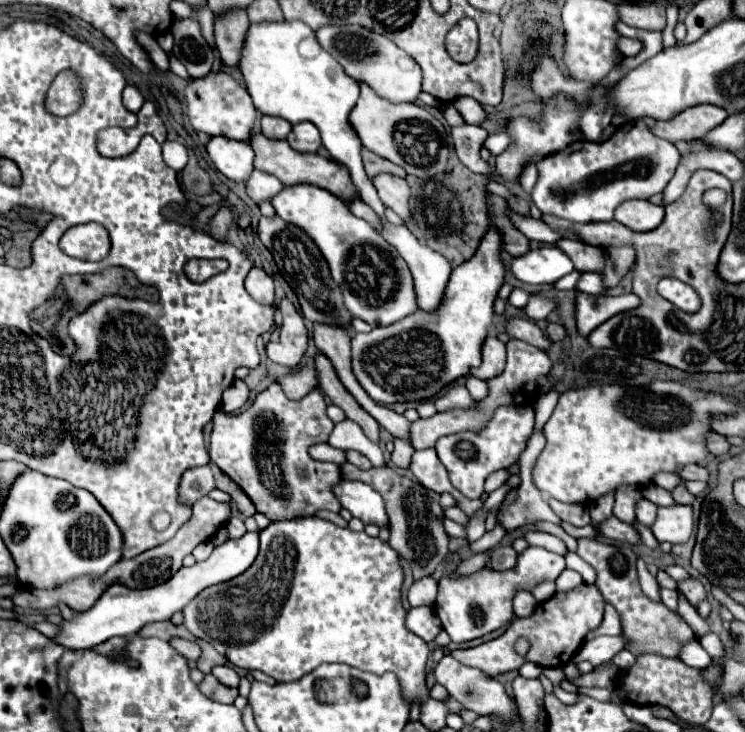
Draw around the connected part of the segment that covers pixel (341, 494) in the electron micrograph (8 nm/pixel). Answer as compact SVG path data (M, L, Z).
M340 481L340 485L334 487L334 495L342 503L344 509L352 513L352 517L360 519L364 525L376 525L376 527L390 527L384 501L380 493L376 493L368 483L362 481Z

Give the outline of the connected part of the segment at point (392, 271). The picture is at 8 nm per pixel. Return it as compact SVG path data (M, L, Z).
M316 185L284 187L270 199L276 213L300 229L308 231L330 265L332 279L340 285L344 303L354 317L364 319L372 327L392 325L418 309L414 283L404 259L376 233L376 229L360 217L354 217L342 199Z

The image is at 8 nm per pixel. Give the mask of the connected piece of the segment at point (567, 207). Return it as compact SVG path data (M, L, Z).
M628 121L614 131L604 143L576 141L564 151L544 157L538 163L538 183L532 189L532 201L542 213L562 219L588 223L596 219L612 219L614 209L628 199L648 199L672 179L680 161L678 149L652 135L644 121Z

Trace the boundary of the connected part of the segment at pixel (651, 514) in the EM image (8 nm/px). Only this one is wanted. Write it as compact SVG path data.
M640 499L640 503L636 503L636 519L646 525L646 527L652 527L654 519L656 519L656 505L648 499Z

